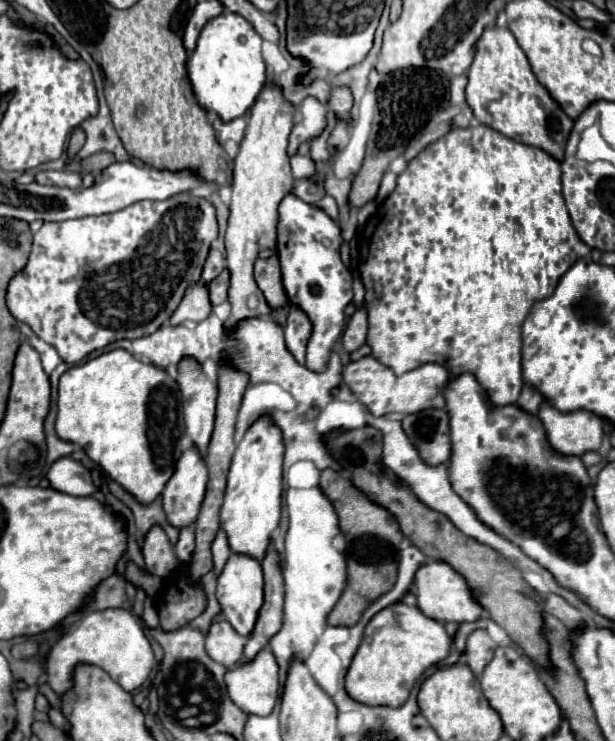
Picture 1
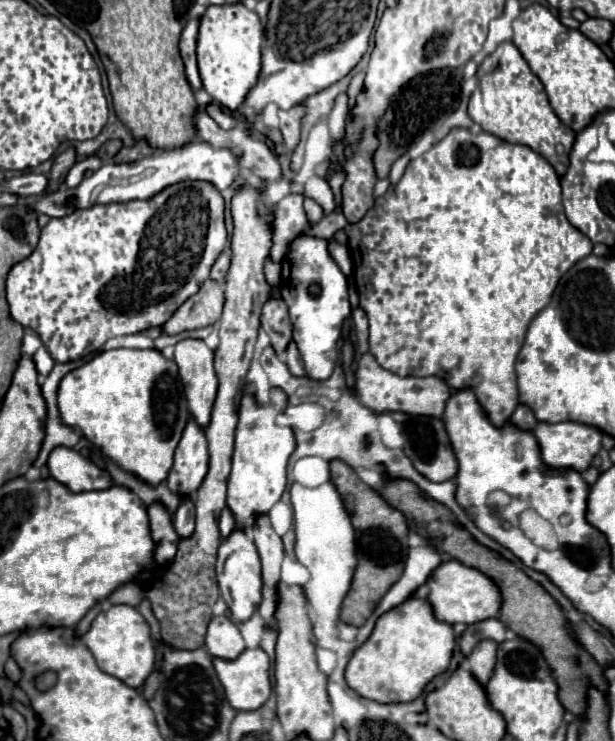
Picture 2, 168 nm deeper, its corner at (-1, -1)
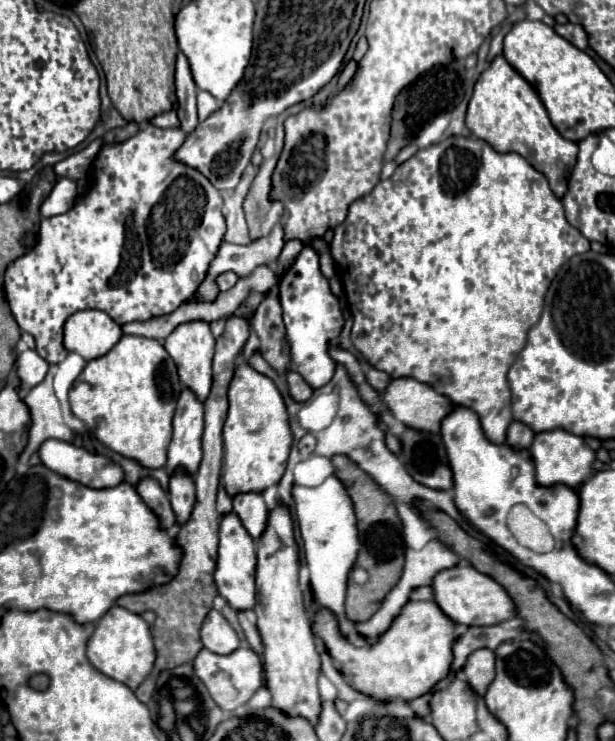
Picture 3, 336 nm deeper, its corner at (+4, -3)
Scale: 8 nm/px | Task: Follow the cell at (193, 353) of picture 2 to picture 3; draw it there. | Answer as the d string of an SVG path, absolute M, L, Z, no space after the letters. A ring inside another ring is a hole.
M189 322L189 324L181 324L177 326L163 342L165 350L169 352L169 356L173 358L173 362L177 364L179 370L179 380L183 384L183 388L191 390L199 402L205 402L211 390L211 360L213 360L213 348L215 348L215 338L209 330L209 324L205 322Z

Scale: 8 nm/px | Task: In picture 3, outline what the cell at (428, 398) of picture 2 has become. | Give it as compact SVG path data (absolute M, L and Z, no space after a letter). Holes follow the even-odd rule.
M397 378L383 390L383 400L393 416L411 428L439 432L441 420L453 410L453 402L415 378Z

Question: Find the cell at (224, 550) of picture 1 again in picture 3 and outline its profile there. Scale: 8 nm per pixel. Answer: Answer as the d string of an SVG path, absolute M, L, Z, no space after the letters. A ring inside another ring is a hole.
M219 488L219 494L217 494L217 512L219 512L221 516L231 514L231 510L233 510L231 504L233 504L233 502L231 502L231 496L227 496L227 492L225 492L223 488Z

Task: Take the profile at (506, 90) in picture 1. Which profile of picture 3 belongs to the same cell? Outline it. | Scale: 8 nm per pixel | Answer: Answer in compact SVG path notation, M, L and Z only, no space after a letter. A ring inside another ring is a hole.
M503 54L495 56L493 62L489 64L487 70L481 72L479 80L475 82L473 88L473 96L469 100L469 108L467 108L467 128L481 140L489 142L497 152L517 152L523 158L527 158L541 174L547 176L551 190L561 198L567 190L567 176L571 170L571 164L575 164L577 160L577 144L565 140L557 128L551 124L549 114L537 94L537 90L505 60Z

